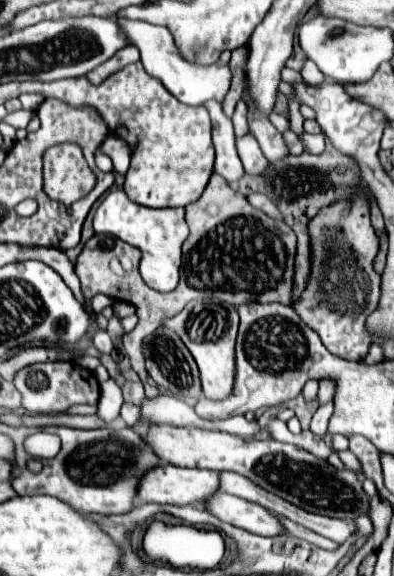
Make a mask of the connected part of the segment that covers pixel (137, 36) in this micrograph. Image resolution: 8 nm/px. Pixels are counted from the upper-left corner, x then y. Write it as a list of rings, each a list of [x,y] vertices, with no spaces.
[[[118,19],[118,23],[120,23],[120,27],[124,27],[124,33],[128,35],[128,41],[140,49],[140,61],[142,61],[144,69],[146,69],[152,77],[160,79],[162,85],[164,85],[180,103],[196,107],[196,105],[204,105],[206,101],[218,101],[218,103],[224,101],[224,97],[226,97],[226,93],[228,93],[228,89],[230,89],[230,79],[232,79],[230,65],[220,65],[220,63],[200,65],[200,63],[196,63],[196,61],[188,61],[188,59],[180,53],[178,45],[176,45],[176,41],[174,41],[174,37],[172,37],[172,33],[170,33],[166,27],[150,25],[150,23],[144,23],[144,21],[126,21],[126,19]]]

